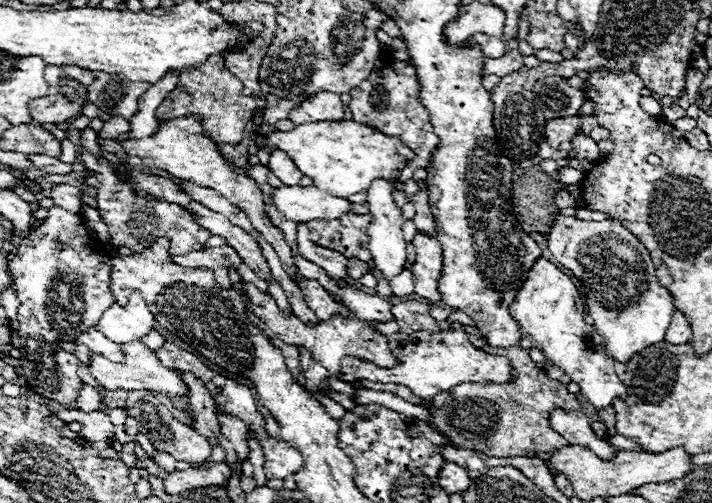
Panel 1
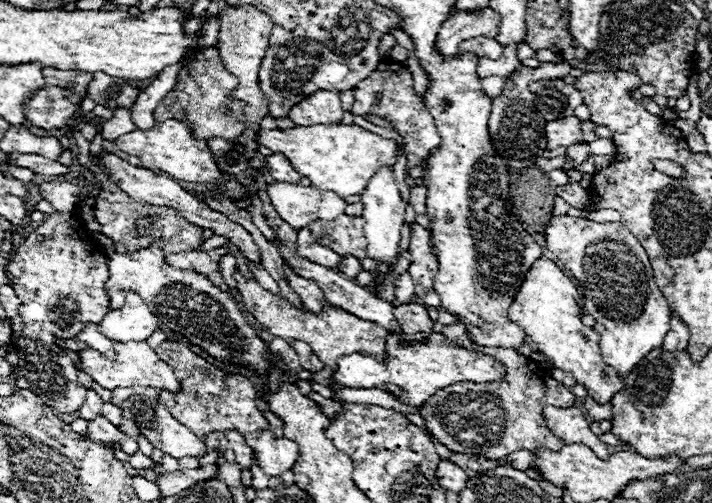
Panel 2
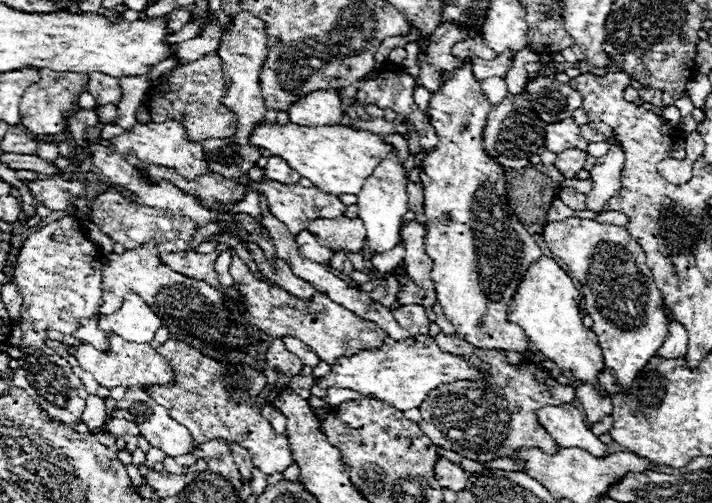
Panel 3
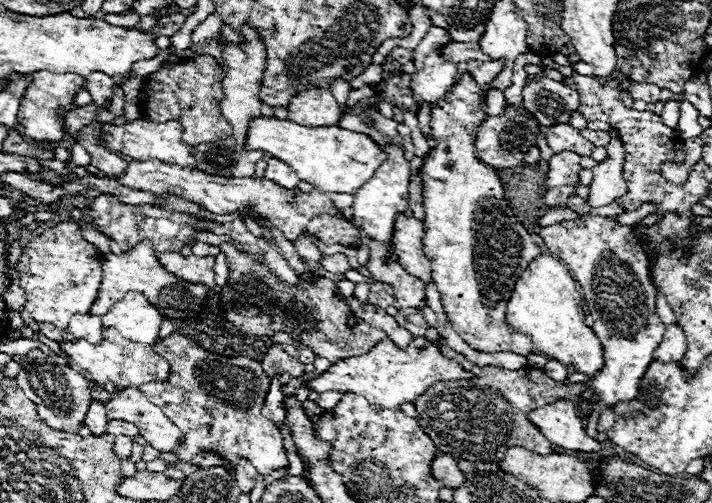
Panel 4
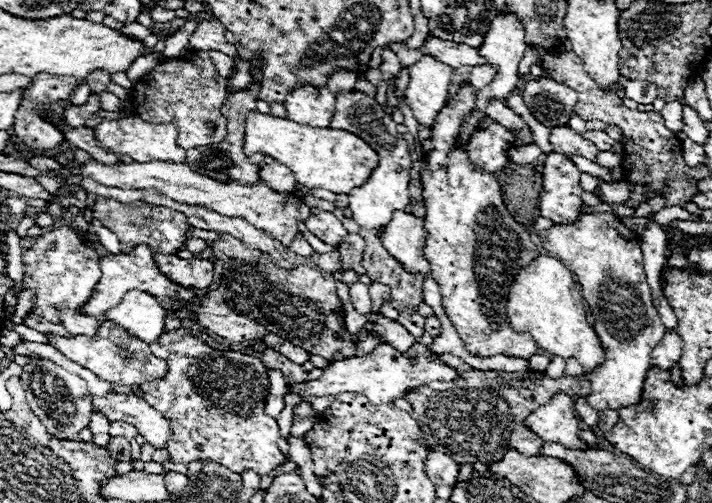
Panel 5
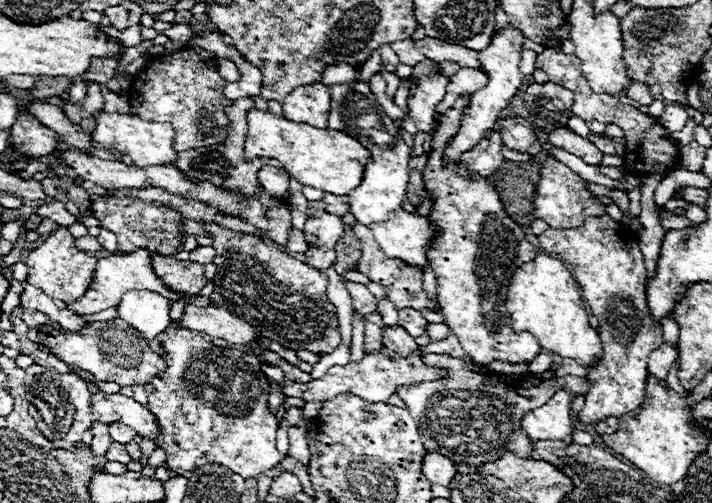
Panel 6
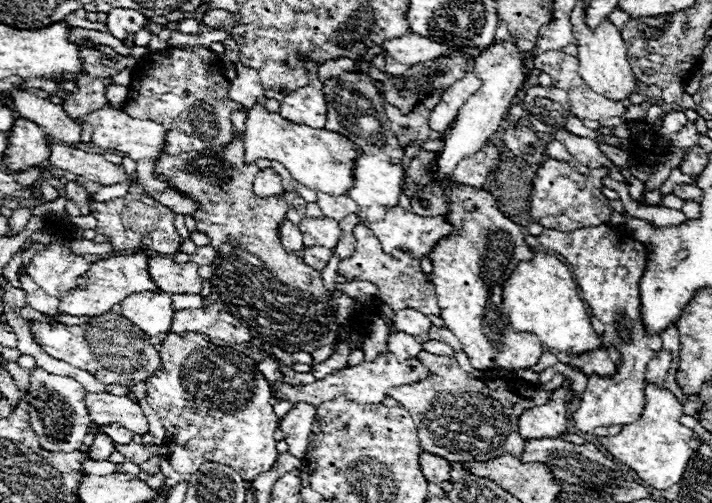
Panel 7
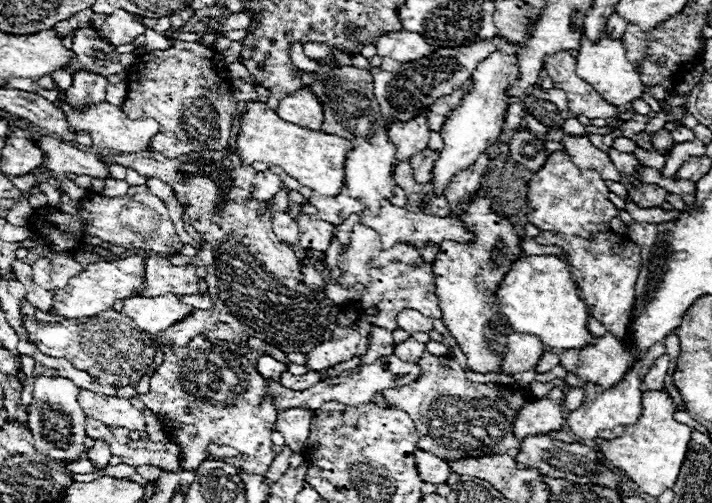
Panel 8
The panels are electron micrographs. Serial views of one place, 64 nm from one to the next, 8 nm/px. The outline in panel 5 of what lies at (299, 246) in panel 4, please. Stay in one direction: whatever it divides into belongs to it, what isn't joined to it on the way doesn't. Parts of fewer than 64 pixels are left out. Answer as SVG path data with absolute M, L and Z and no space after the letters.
M300 232L296 234L296 240L292 240L290 250L292 250L292 252L296 252L296 254L300 254L300 256L306 256L306 258L314 252L314 250L312 250L312 246L308 244L308 240L306 240Z

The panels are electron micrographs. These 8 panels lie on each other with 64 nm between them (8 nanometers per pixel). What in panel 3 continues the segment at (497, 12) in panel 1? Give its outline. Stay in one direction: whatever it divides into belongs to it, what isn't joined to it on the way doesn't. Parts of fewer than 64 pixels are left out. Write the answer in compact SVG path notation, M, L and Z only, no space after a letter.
M442 24L438 26L430 38L426 50L418 52L418 66L420 66L420 76L417 78L418 86L426 88L428 92L435 93L442 88L444 72L456 70L458 64L452 64L452 46L460 40L474 38L476 32L470 32L462 26L456 24Z

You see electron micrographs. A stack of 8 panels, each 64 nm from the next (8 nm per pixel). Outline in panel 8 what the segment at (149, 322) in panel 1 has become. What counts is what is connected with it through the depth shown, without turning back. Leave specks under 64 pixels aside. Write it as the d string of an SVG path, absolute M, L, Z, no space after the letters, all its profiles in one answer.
M174 294L154 296L154 298L130 296L124 300L124 310L122 310L124 316L132 318L144 332L152 336L184 320L192 312L194 308L182 304Z

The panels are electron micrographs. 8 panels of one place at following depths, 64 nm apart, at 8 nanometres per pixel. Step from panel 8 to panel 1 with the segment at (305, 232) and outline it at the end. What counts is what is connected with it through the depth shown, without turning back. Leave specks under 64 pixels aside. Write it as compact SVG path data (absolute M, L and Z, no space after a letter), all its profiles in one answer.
M348 214L340 220L310 220L310 240L336 250L348 258L372 260L368 250L368 234L366 228L370 224L368 214Z

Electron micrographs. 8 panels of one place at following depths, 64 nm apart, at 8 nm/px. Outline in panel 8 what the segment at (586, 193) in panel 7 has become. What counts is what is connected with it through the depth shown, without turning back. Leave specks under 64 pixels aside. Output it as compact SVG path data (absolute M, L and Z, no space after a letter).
M552 152L544 168L528 182L528 222L540 232L556 232L564 236L594 238L596 232L608 232L610 220L618 216L616 206L608 200L606 182L594 170L580 170L566 152Z

